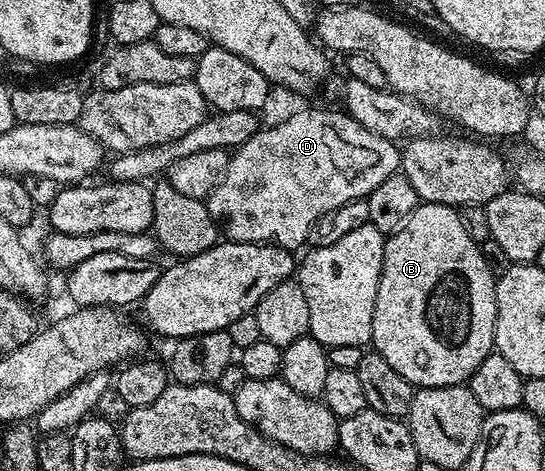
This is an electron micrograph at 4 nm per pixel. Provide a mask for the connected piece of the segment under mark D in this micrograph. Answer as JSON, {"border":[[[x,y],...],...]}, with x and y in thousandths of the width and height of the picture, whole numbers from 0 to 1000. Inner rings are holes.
{"border":[[[558,231],[543,240],[541,248],[528,251],[516,265],[505,265],[503,270],[481,268],[450,306],[433,314],[420,331],[420,348],[413,361],[413,374],[407,376],[398,399],[383,414],[380,437],[393,465],[409,476],[411,497],[415,490],[420,497],[415,501],[429,516],[499,516],[503,524],[525,529],[558,527],[563,518],[563,495],[571,486],[571,478],[578,478],[578,469],[585,461],[593,461],[604,448],[622,444],[653,423],[670,423],[684,408],[688,393],[710,384],[710,376],[730,369],[734,352],[736,321],[730,306],[719,295],[703,293],[695,282],[681,282],[681,274],[659,265],[659,257],[646,253],[631,234],[569,236],[569,231]]]}

